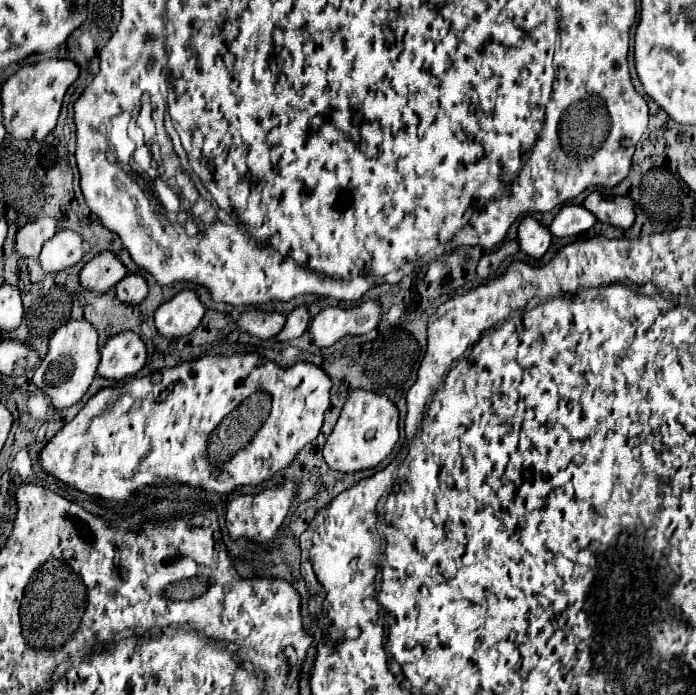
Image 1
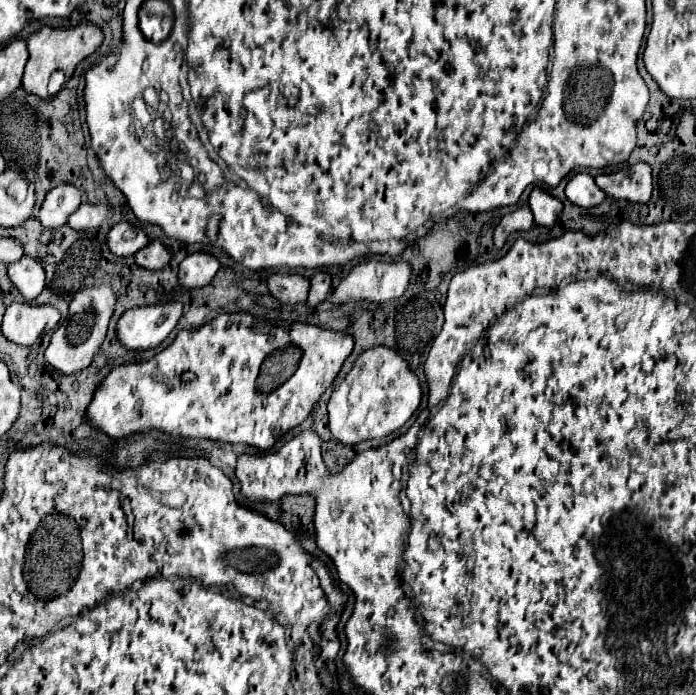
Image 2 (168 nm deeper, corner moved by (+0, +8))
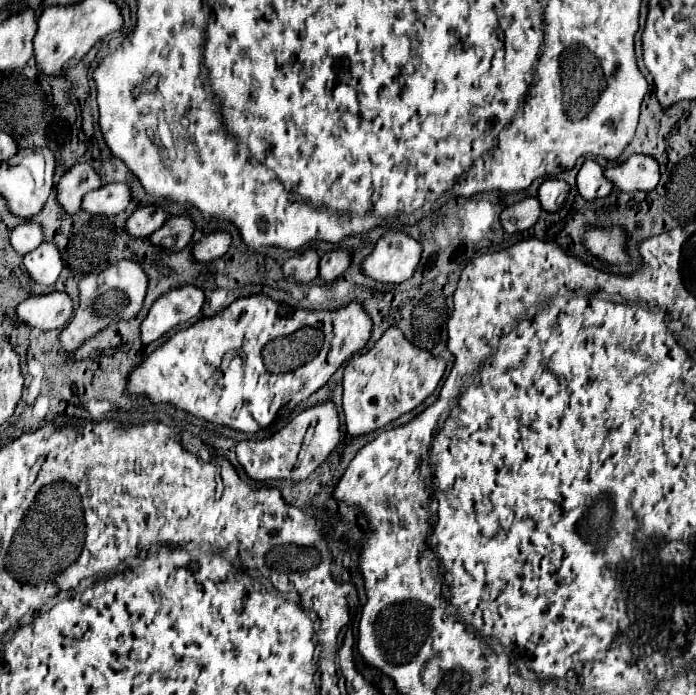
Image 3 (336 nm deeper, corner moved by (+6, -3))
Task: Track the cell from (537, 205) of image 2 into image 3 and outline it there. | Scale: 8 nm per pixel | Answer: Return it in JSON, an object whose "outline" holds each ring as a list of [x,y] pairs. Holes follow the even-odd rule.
{"outline":[[[547,179],[541,183],[539,191],[537,191],[537,199],[541,203],[541,209],[551,213],[551,211],[559,211],[565,203],[569,195],[569,185],[557,179]]]}

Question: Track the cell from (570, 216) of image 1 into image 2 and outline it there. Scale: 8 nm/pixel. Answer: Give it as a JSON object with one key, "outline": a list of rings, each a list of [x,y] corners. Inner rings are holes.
{"outline":[[[579,172],[575,174],[567,188],[565,188],[565,196],[569,202],[581,206],[581,208],[591,208],[591,206],[597,206],[605,200],[605,192],[595,184],[595,178],[587,172]]]}

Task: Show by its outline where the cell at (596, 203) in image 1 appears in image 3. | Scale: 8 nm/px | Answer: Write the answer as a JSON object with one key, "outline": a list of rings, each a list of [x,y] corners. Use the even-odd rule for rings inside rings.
{"outline":[[[633,155],[629,161],[605,169],[605,177],[613,183],[617,191],[653,191],[659,181],[659,165],[653,157]]]}

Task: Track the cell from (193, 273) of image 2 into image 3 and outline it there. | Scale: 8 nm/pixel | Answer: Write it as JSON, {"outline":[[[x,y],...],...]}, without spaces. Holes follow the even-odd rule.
{"outline":[[[211,233],[205,235],[199,243],[193,245],[193,259],[197,263],[211,263],[219,257],[223,257],[229,249],[231,243],[231,235],[229,233]]]}

